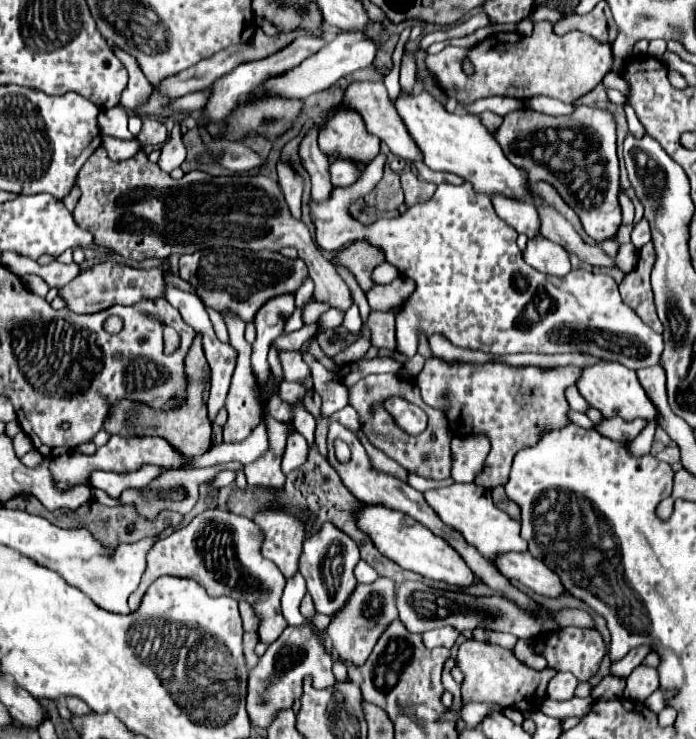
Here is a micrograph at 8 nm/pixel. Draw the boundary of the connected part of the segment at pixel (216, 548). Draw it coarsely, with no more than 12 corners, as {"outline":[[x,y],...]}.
{"outline":[[207,509],[147,555],[135,611],[161,575],[249,601],[259,641],[287,627],[285,577],[261,555],[263,533]]}

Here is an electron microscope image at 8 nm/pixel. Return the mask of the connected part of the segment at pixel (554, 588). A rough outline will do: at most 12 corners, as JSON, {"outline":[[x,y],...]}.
{"outline":[[527,551],[499,553],[503,577],[539,595],[565,593],[559,577]]}

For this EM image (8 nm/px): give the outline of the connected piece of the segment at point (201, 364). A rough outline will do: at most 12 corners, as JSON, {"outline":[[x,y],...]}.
{"outline":[[201,333],[187,351],[187,397],[163,411],[139,401],[111,405],[103,429],[163,437],[185,457],[211,449],[203,391],[211,371]]}

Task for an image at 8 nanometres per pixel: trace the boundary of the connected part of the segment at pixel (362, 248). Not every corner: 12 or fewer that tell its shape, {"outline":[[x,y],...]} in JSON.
{"outline":[[369,243],[337,251],[333,265],[349,269],[363,291],[385,255]]}

